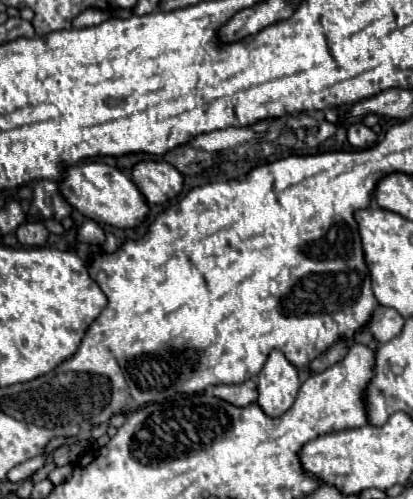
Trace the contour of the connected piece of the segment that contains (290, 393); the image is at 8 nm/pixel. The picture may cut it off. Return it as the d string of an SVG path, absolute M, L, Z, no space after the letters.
M272 351L258 375L258 405L270 417L286 413L300 389L296 367L284 357L282 351Z

